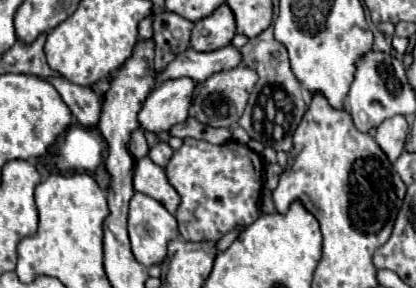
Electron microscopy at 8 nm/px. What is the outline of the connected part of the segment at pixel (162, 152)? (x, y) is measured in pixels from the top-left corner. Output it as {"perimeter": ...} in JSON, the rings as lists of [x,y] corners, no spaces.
{"perimeter":[[[160,142],[160,144],[156,144],[152,150],[150,150],[150,160],[154,162],[154,164],[158,164],[158,166],[162,166],[162,168],[166,168],[166,164],[168,164],[168,160],[172,158],[172,154],[174,154],[174,150],[166,144],[166,142]]]}

